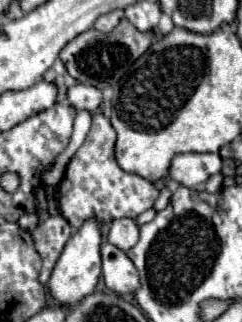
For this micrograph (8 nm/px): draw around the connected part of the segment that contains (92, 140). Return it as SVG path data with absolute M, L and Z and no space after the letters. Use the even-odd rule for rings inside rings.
M95 114L91 130L81 144L81 148L69 160L63 180L59 182L57 206L61 216L73 226L79 228L85 220L95 218L105 224L115 218L137 218L153 206L157 200L157 188L153 182L121 170L115 162L115 130L107 116Z

